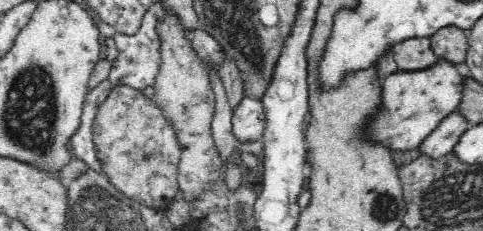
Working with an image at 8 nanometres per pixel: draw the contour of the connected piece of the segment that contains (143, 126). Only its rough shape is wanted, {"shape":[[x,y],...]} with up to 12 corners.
{"shape":[[110,89],[91,125],[102,173],[153,208],[180,147],[142,90]]}

